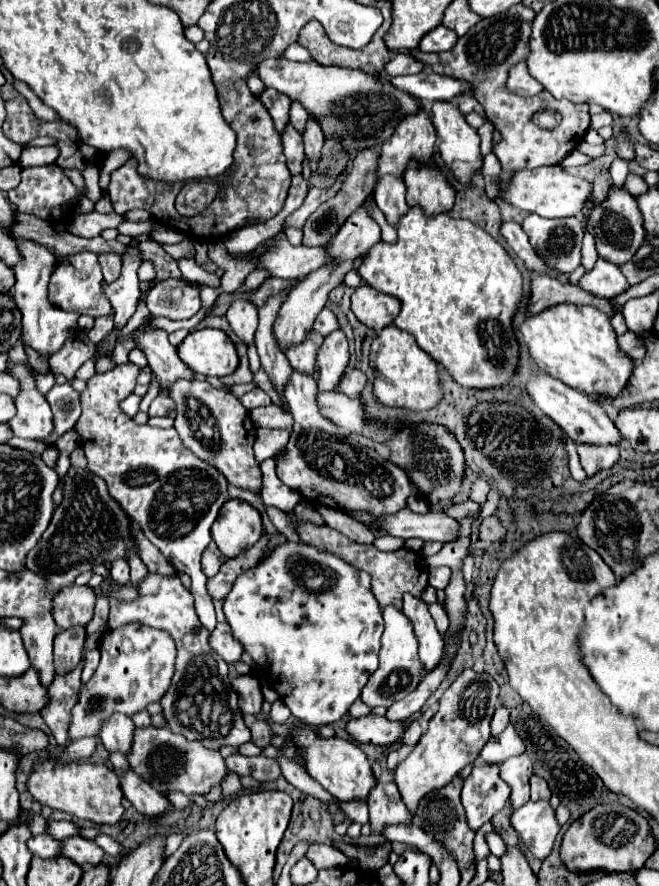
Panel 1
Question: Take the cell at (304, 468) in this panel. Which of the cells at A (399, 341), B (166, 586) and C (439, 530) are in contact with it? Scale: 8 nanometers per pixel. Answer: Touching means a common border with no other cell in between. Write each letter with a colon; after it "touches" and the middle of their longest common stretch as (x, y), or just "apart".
A: apart
B: apart
C: touches (393, 514)

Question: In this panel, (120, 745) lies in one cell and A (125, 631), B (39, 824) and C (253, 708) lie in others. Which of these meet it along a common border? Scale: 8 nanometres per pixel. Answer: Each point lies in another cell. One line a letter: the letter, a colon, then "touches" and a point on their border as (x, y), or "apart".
A: touches (110, 718)
B: apart
C: apart

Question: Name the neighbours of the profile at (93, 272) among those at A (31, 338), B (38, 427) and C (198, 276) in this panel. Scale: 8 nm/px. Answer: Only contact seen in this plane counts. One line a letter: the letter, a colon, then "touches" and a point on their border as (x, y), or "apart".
A: touches (52, 303)
B: apart
C: apart

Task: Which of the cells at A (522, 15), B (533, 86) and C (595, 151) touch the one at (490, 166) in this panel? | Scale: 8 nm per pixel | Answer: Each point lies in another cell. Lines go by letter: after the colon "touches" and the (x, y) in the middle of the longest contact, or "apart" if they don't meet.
A: touches (499, 162)
B: apart
C: apart

